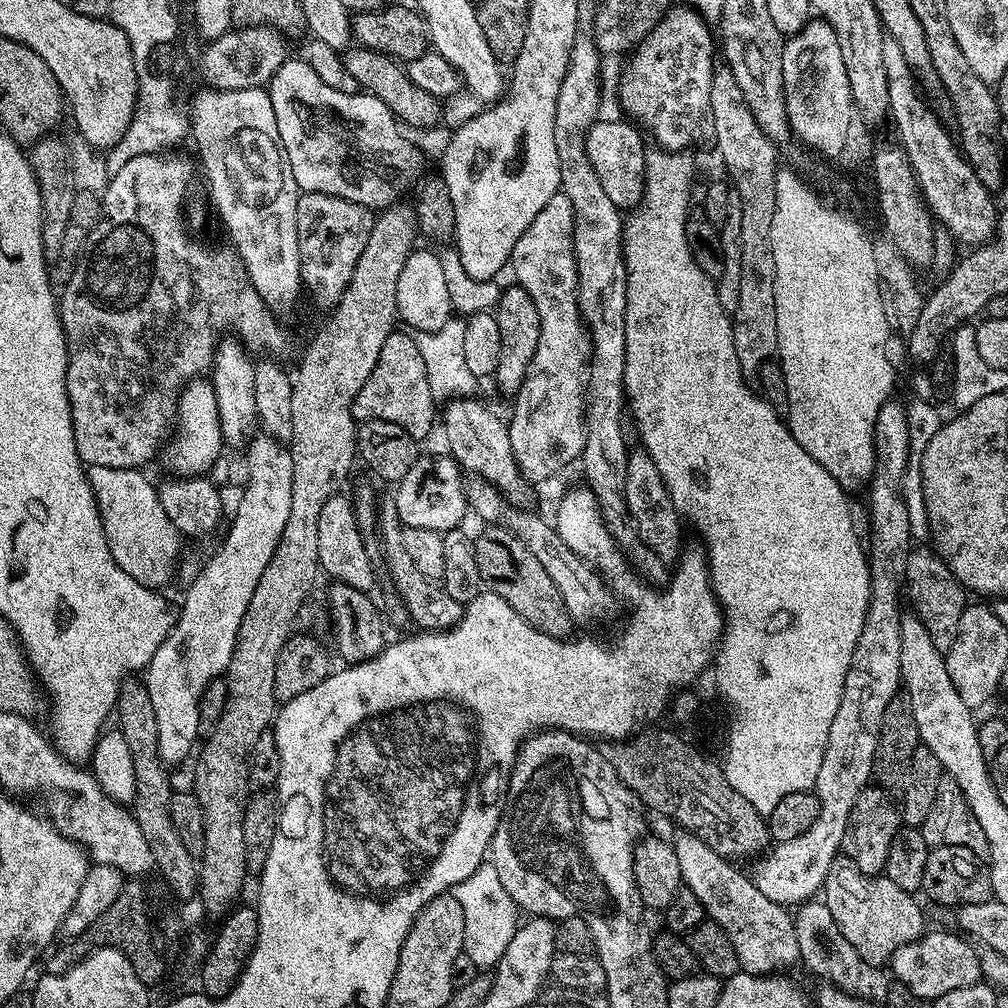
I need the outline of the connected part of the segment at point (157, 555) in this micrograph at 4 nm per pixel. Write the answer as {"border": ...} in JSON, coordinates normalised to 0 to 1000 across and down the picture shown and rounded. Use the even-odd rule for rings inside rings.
{"border":[[[90,462],[86,470],[113,558],[117,558],[133,577],[162,584],[162,579],[169,578],[175,567],[181,531],[159,501],[156,481],[150,480],[138,464]]]}

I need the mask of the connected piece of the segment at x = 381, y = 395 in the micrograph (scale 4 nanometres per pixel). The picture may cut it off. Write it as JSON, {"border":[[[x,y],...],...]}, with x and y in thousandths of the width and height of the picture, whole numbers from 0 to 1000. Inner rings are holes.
{"border":[[[391,327],[387,335],[383,335],[379,351],[375,351],[375,359],[367,375],[363,375],[363,383],[359,383],[359,387],[355,387],[355,395],[351,395],[349,413],[354,419],[362,417],[391,419],[391,423],[399,423],[403,431],[417,438],[428,427],[429,420],[434,420],[435,398],[428,391],[423,362],[413,342],[413,334],[404,328],[401,329]]]}

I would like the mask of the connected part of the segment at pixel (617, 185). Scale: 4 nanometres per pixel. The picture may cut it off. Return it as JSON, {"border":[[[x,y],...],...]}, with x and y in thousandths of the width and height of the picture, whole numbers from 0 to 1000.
{"border":[[[592,118],[579,138],[581,157],[585,157],[585,165],[589,165],[605,200],[609,200],[609,204],[616,208],[630,206],[639,191],[641,142],[639,143],[638,137],[635,136],[635,131],[636,128],[632,124],[622,121],[620,118],[613,120]]]}

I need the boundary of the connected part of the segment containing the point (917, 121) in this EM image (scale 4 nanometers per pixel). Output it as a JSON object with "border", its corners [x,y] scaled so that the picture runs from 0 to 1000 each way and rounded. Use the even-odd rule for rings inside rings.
{"border":[[[878,35],[875,42],[875,65],[879,68],[883,119],[889,122],[889,131],[893,134],[892,146],[901,155],[909,174],[909,184],[913,186],[913,193],[928,221],[932,225],[934,222],[938,226],[934,227],[949,243],[975,244],[981,241],[987,235],[990,217],[990,205],[984,199],[985,191],[970,177],[953,148],[946,145],[945,136],[943,139],[939,129],[932,127],[921,116],[921,111],[909,92],[905,63],[899,62],[899,54],[895,54],[891,42],[887,42],[887,38],[882,35]]]}

